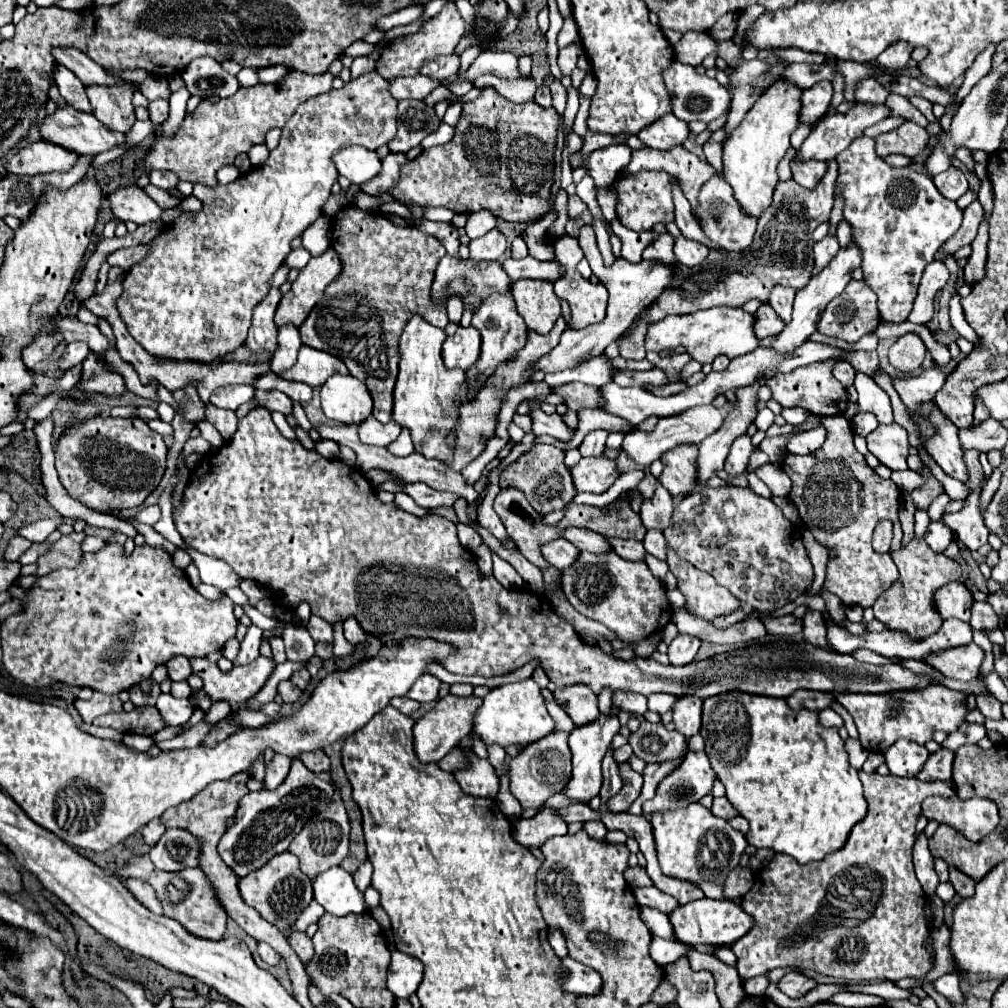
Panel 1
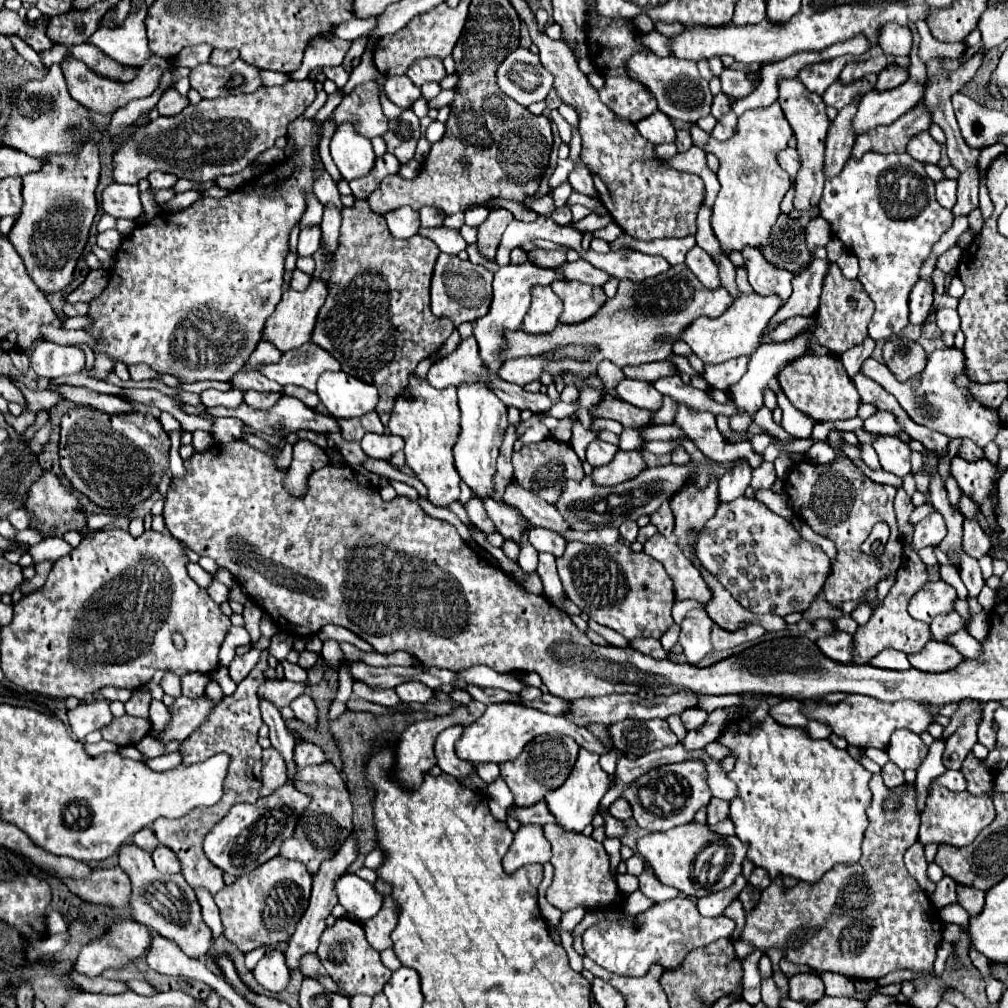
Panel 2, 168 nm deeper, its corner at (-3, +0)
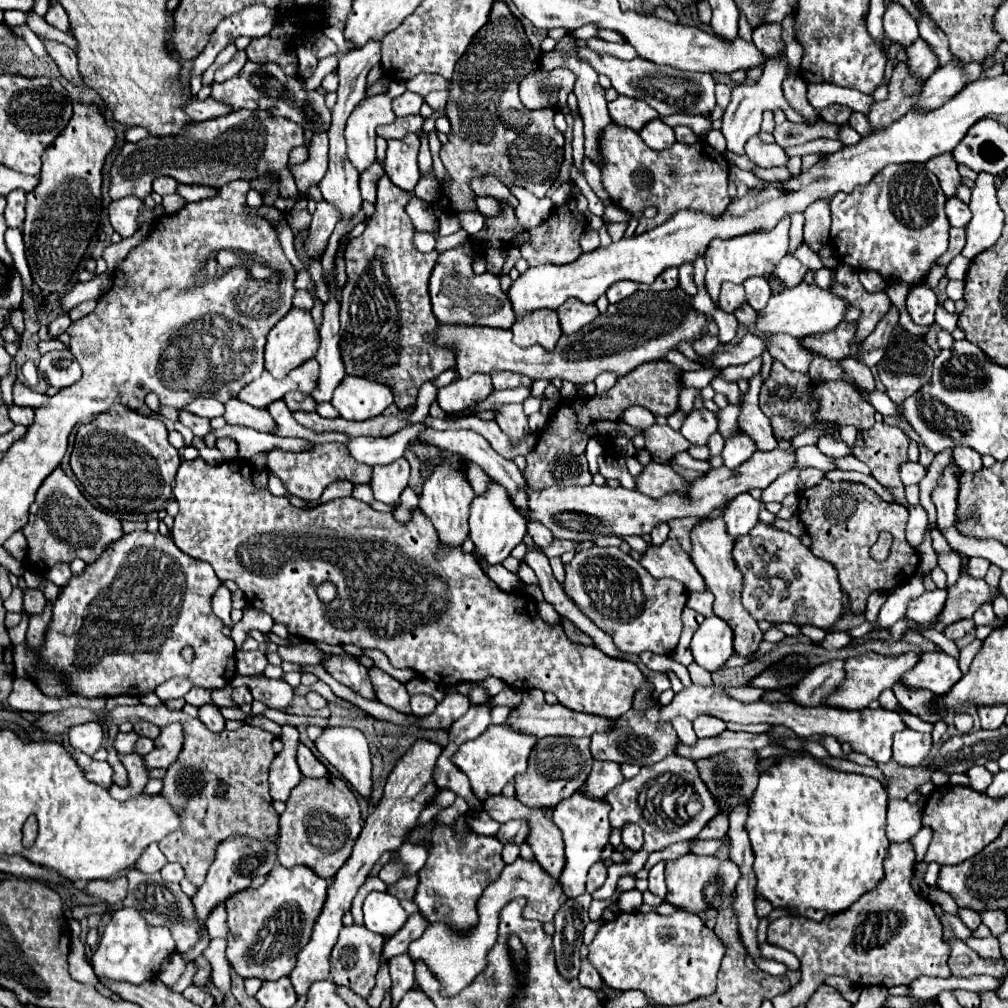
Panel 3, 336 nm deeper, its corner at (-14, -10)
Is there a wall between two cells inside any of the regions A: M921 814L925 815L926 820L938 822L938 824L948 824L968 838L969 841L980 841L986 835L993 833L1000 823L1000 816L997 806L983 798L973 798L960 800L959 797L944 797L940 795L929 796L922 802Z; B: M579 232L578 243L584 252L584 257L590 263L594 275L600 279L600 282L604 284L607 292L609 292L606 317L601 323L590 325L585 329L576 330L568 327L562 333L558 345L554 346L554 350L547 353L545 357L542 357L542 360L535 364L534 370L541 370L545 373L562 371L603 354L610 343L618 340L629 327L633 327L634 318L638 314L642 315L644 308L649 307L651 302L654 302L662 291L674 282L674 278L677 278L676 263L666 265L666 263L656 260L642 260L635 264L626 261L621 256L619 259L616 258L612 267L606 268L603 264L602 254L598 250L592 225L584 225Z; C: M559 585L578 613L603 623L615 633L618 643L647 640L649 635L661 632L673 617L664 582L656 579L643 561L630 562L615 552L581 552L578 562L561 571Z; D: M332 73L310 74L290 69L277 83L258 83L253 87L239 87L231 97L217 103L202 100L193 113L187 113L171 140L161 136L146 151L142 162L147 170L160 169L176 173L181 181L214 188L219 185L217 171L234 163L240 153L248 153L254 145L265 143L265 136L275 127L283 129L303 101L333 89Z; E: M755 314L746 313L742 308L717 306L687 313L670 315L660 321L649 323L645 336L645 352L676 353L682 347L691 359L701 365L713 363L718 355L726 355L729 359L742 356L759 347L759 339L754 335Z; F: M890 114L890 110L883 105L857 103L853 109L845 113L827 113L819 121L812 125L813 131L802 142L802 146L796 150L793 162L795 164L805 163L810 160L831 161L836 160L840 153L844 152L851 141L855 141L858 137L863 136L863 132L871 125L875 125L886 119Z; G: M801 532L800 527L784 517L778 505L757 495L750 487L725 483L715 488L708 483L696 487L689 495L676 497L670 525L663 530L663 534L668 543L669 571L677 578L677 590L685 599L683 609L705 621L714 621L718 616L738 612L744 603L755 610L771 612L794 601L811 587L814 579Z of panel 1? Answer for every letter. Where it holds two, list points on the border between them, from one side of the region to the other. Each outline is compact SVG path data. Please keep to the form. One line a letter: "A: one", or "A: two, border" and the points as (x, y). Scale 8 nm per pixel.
A: one
B: one
C: one
D: one
E: one
F: one
G: two, border (668, 548), (670, 547), (681, 558), (696, 567), (709, 572), (742, 603)

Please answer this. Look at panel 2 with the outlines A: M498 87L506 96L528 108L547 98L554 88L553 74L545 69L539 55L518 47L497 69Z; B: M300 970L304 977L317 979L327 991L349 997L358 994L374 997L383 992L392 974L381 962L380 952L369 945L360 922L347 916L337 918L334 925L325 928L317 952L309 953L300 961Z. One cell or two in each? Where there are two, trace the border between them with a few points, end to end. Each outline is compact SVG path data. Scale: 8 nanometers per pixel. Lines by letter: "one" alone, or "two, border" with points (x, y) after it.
A: one
B: two, border (316, 953), (328, 974), (347, 994)

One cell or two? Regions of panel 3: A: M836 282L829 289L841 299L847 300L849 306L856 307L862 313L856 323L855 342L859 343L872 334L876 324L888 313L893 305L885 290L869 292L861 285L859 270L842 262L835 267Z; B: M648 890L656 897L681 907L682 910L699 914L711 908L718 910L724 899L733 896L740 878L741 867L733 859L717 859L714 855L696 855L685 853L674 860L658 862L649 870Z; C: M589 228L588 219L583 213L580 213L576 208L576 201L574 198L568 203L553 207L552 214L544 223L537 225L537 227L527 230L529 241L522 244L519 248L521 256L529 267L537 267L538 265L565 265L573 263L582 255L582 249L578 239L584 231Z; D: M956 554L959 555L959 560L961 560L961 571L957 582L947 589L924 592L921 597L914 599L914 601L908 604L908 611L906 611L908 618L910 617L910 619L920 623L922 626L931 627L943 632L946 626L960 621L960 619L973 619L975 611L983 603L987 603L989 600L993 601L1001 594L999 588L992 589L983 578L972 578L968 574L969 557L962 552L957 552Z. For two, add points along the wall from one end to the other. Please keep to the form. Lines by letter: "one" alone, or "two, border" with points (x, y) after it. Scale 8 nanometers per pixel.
A: one
B: two, border (665, 862), (664, 881), (665, 899)
C: one
D: two, border (947, 589), (947, 598), (944, 601), (943, 608), (938, 618), (930, 626)

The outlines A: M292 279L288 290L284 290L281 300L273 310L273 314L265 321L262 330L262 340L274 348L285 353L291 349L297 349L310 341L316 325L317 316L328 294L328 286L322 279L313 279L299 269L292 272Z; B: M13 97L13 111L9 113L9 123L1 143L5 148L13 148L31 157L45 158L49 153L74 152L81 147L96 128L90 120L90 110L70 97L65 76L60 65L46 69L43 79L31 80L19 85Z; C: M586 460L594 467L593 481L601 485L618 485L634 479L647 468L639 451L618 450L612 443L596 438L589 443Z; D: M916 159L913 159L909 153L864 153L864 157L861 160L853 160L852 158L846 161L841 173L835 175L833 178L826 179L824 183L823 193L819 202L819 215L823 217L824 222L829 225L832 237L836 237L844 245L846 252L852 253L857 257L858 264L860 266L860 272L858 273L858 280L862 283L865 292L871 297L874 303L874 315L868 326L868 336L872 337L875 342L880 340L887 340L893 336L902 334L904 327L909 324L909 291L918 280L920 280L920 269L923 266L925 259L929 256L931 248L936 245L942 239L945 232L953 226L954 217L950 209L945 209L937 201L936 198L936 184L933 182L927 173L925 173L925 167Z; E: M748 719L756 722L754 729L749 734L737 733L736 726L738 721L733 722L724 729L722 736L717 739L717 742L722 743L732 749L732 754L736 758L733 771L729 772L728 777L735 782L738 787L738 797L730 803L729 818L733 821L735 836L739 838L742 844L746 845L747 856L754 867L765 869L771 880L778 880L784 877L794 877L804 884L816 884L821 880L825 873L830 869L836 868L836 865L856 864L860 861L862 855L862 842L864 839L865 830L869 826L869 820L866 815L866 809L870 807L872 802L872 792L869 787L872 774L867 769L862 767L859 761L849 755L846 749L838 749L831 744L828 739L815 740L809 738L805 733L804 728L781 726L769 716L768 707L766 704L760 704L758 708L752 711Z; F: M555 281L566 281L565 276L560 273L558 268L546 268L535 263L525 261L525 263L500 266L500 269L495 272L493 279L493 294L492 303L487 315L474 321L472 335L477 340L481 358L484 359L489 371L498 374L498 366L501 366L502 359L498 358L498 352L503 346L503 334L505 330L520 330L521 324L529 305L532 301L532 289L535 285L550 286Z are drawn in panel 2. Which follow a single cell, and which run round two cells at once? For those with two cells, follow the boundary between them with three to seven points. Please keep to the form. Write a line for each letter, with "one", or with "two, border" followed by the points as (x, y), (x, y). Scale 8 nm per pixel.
A: two, border (312, 278), (308, 286), (302, 291), (289, 287)
B: one
C: two, border (618, 450), (609, 462), (594, 468)
D: one
E: one
F: one

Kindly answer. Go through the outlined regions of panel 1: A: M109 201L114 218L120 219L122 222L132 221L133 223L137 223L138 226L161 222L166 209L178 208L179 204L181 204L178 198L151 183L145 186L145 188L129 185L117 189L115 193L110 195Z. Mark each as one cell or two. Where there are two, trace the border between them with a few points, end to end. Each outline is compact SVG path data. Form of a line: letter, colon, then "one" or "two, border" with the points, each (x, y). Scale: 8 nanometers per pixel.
A: two, border (141, 189), (153, 198), (165, 209)

